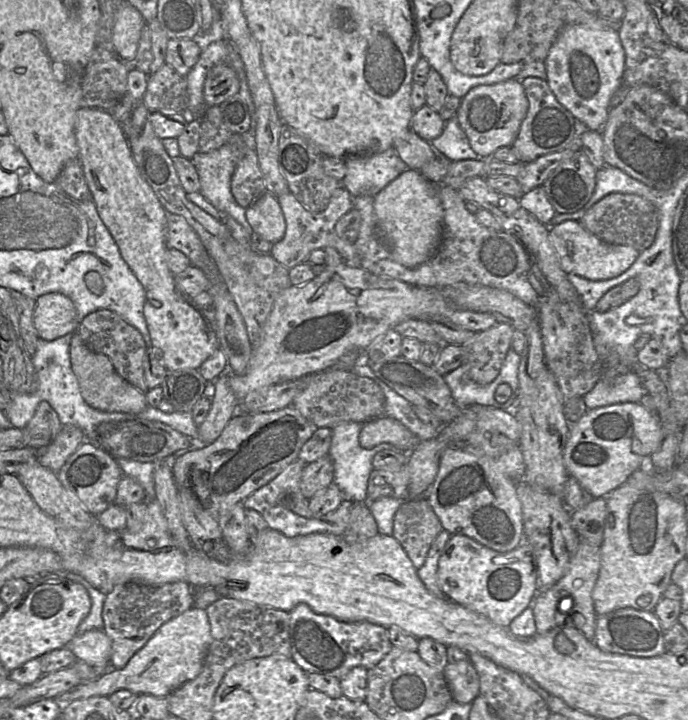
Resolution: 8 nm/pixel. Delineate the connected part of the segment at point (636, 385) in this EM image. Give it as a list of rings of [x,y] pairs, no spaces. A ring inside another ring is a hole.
[[[633,371],[624,372],[613,379],[602,376],[583,400],[588,410],[626,402],[639,402],[647,391]]]

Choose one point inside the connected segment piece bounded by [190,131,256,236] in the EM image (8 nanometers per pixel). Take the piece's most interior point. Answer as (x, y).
(215, 169)

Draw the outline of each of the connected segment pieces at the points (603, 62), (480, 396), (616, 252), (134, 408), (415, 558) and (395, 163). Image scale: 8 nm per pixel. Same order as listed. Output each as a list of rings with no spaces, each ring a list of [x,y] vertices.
[[[584,25],[565,26],[544,62],[546,80],[558,102],[588,130],[602,130],[609,116],[611,97],[620,87],[625,70],[625,50],[619,31]]]
[[[510,347],[498,376],[487,385],[478,384],[469,377],[466,363],[443,377],[461,410],[474,405],[513,410],[519,386],[518,370],[521,358]]]
[[[567,220],[549,228],[549,240],[566,274],[576,274],[590,280],[606,280],[625,272],[640,252],[627,245],[609,244],[586,230],[579,221]]]
[[[77,333],[71,339],[69,354],[71,368],[77,378],[81,396],[89,406],[104,412],[129,414],[139,414],[148,407],[145,393],[123,379],[115,371],[107,356],[90,350]]]
[[[426,496],[405,500],[395,514],[392,536],[419,569],[442,524]]]
[[[394,147],[370,157],[346,157],[344,160],[347,169],[341,183],[352,197],[375,197],[409,169]]]

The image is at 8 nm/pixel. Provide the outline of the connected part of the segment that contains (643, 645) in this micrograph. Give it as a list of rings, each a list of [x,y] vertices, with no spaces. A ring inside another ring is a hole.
[[[621,608],[597,616],[594,643],[603,652],[633,657],[656,657],[667,651],[664,631],[654,611],[639,611],[633,608]]]

